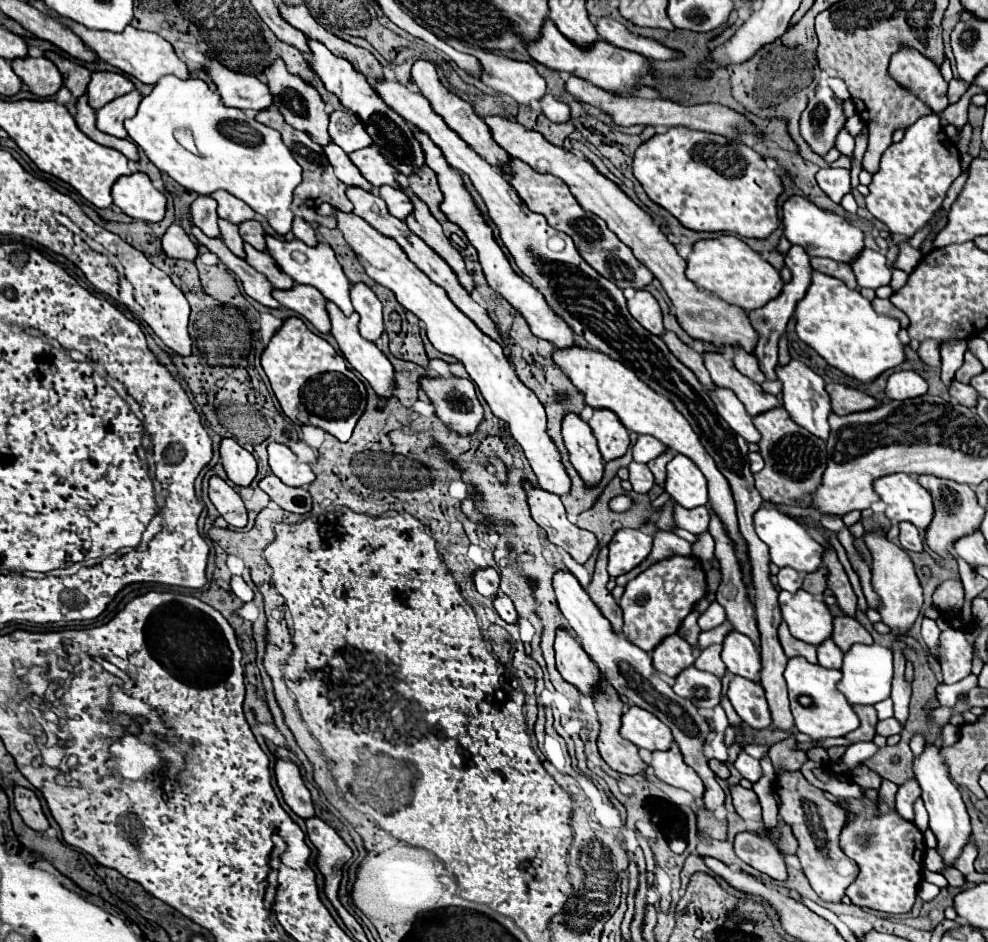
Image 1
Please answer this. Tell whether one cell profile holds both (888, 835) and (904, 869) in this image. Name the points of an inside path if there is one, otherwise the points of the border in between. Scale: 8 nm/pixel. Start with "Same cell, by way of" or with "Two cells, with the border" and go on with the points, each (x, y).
Same cell, by way of (896, 852)

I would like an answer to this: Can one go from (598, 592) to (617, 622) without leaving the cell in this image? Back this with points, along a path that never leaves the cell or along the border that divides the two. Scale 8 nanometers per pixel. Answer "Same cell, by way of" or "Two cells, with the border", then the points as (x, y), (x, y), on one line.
Same cell, by way of (607, 607)

